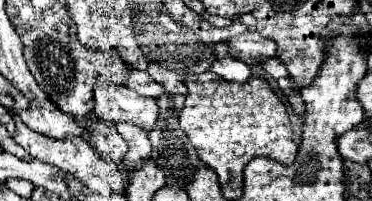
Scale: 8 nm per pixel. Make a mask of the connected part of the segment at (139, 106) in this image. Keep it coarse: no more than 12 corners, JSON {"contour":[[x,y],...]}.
{"contour":[[96,78],[94,112],[114,124],[152,130],[154,98]]}

